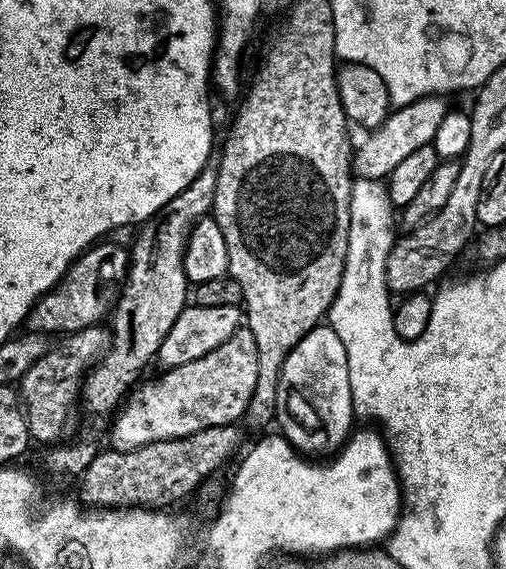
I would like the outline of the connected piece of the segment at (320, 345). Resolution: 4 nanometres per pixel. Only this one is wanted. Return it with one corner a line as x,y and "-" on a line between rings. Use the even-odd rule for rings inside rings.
328,325
312,327
294,345
281,366
276,418
281,423
280,434
306,457
329,457
344,447
355,427
353,419
355,412
343,341
339,341

